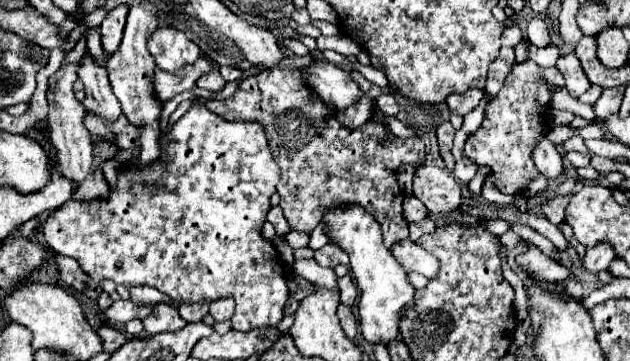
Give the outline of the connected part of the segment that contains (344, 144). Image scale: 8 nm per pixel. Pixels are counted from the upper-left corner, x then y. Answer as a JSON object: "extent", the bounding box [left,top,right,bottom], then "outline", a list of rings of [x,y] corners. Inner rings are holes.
{"extent":[205,67,425,247],"outline":[[[273,67],[273,69],[261,71],[259,75],[249,75],[245,81],[239,83],[237,91],[229,99],[213,99],[213,101],[207,101],[205,107],[219,117],[223,115],[227,121],[241,119],[241,121],[259,121],[261,125],[265,125],[265,133],[269,137],[269,149],[281,169],[281,179],[277,183],[277,193],[281,197],[279,207],[283,209],[283,215],[291,231],[311,233],[321,223],[321,217],[329,209],[341,207],[347,203],[357,203],[379,221],[383,229],[383,243],[387,247],[409,237],[407,221],[401,215],[403,193],[395,173],[403,165],[417,165],[425,161],[425,145],[419,137],[401,139],[393,135],[389,137],[389,141],[385,141],[383,137],[387,131],[383,125],[375,121],[367,121],[357,129],[343,127],[335,119],[335,113],[327,109],[323,101],[313,93],[313,89],[309,89],[303,83],[299,69]]]}

